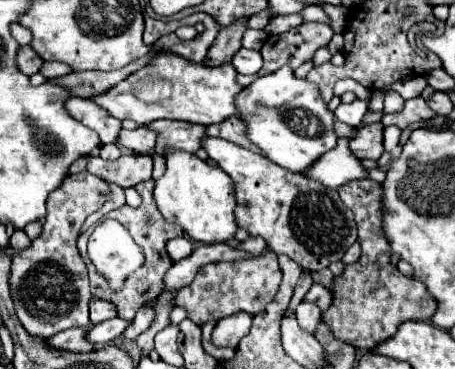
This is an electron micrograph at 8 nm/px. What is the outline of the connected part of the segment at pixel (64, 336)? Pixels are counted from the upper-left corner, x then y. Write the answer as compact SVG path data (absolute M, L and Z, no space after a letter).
M92 323L88 327L72 327L68 331L60 331L56 333L56 337L48 339L48 345L56 351L74 351L74 353L92 351L94 345L90 345L86 339L90 329L92 329Z

